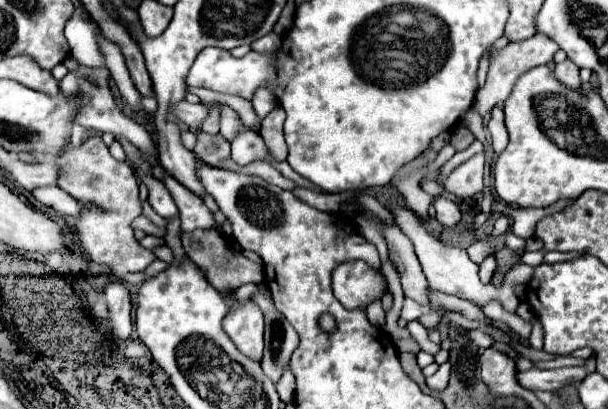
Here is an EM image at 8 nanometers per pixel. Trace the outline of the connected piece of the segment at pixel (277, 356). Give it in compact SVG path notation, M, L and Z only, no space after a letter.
M257 294L253 300L265 314L265 354L261 368L273 382L277 382L291 358L291 352L299 346L299 336L267 296Z

